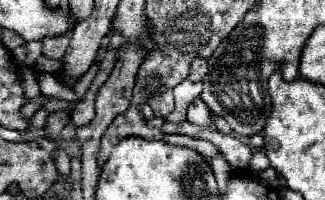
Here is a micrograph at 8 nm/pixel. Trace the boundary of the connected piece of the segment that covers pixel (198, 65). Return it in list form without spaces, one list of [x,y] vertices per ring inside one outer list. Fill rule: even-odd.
[[[196,58],[194,62],[192,62],[192,68],[190,68],[190,80],[192,82],[200,82],[204,76],[206,76],[206,72],[208,72],[208,64],[206,64],[206,60],[204,58]]]

